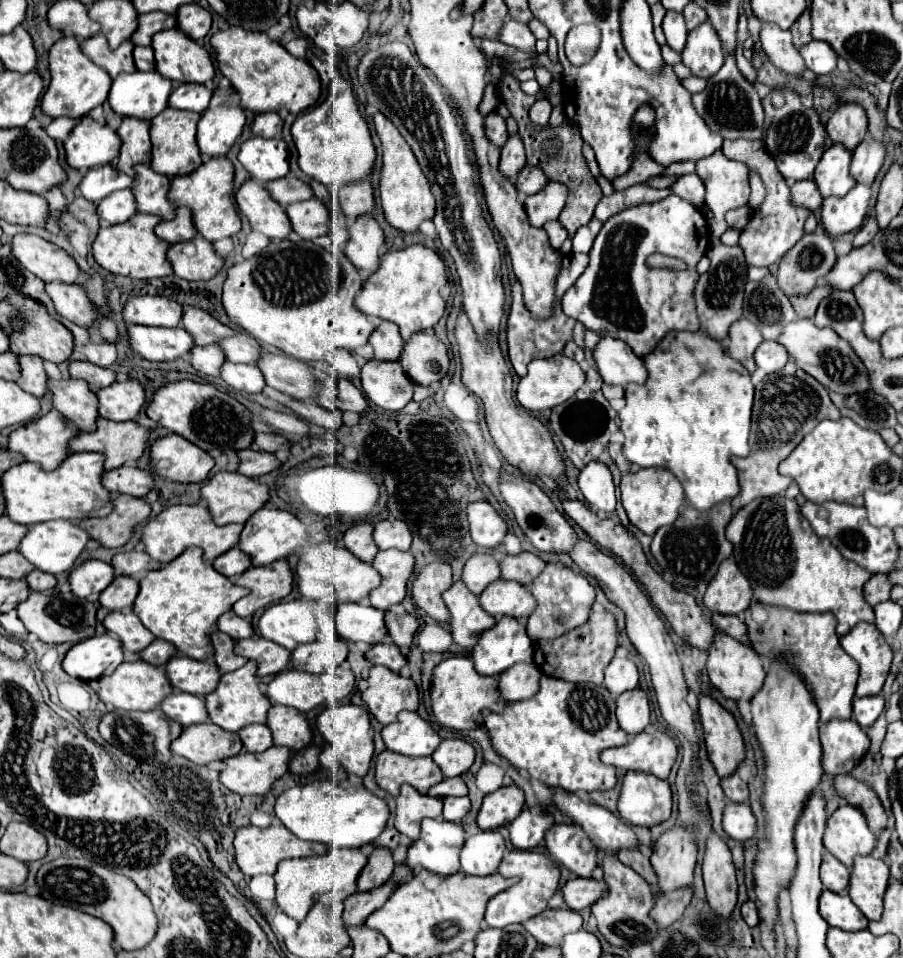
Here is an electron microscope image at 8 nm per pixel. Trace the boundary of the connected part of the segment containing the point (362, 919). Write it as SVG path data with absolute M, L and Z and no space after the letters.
M388 881L384 887L376 887L376 891L366 891L364 895L354 893L344 901L344 927L360 927L366 923L368 915L382 907L388 895L394 891L394 883Z

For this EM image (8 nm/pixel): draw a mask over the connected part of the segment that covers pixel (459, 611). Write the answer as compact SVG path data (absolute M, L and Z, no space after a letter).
M456 581L442 597L450 611L450 633L454 643L470 651L476 645L480 631L492 629L496 619L480 607L478 597L472 595L462 581Z

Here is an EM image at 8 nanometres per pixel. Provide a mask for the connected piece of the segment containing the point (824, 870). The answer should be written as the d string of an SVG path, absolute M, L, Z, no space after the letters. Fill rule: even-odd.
M828 851L822 855L822 867L820 867L820 879L828 891L844 893L848 889L850 871Z

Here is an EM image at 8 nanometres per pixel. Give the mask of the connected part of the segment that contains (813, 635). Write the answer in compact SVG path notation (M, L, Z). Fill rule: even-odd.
M754 601L752 607L748 607L744 623L748 627L748 639L752 649L770 659L770 661L786 661L794 667L794 671L804 679L804 683L808 685L814 703L820 709L820 721L828 723L830 719L838 717L838 719L848 719L852 715L852 697L856 691L856 681L858 681L858 667L854 663L852 657L848 657L844 653L844 649L838 643L838 635L836 635L836 619L832 613L796 613L796 611L788 611L782 607L768 607L764 603Z

